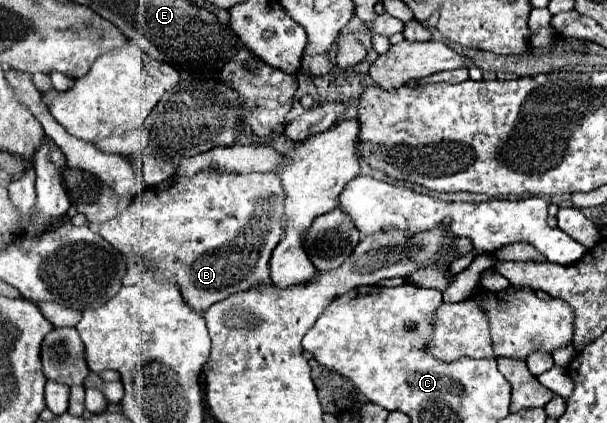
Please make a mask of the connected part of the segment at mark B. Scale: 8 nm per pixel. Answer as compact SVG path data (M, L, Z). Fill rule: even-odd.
M197 174L193 178L171 176L157 186L149 186L133 200L125 212L99 226L99 234L119 252L135 252L141 260L157 266L159 278L175 278L185 302L199 312L217 304L231 294L245 292L259 284L271 284L269 258L281 242L283 228L281 180L277 174Z

